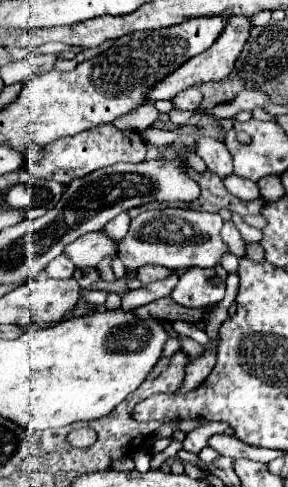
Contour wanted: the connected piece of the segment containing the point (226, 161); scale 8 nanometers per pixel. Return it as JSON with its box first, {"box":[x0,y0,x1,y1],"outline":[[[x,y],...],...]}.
{"box":[196,134,232,178],"outline":[[[198,134],[196,148],[198,156],[206,162],[210,172],[218,174],[220,178],[228,178],[232,174],[232,156],[228,148],[222,142],[218,142],[214,136]]]}

